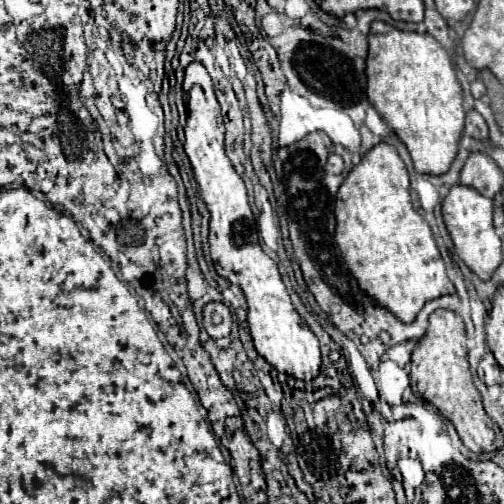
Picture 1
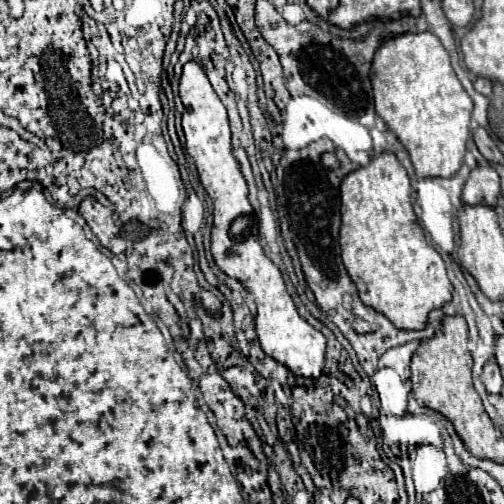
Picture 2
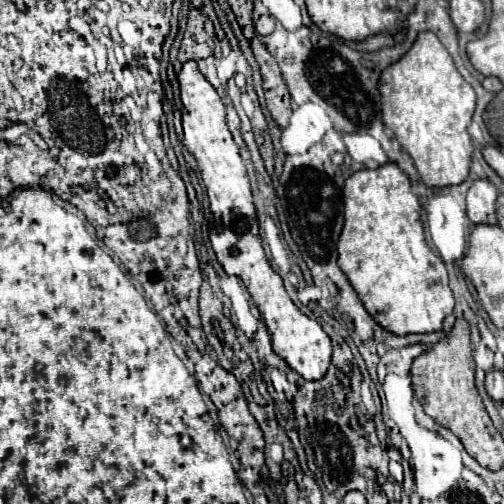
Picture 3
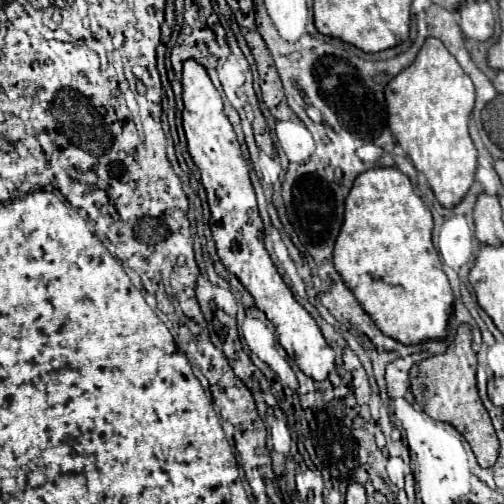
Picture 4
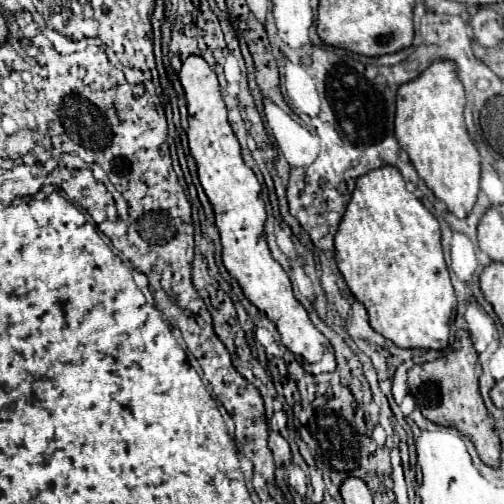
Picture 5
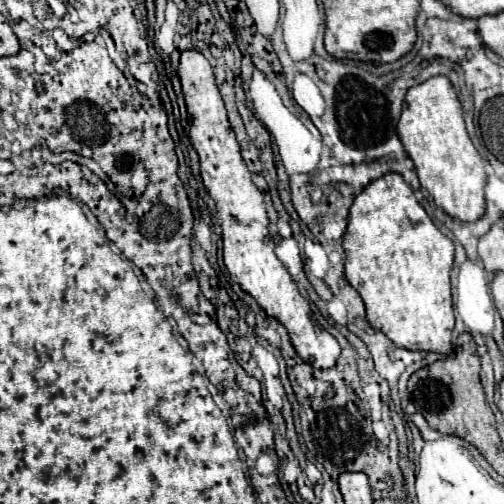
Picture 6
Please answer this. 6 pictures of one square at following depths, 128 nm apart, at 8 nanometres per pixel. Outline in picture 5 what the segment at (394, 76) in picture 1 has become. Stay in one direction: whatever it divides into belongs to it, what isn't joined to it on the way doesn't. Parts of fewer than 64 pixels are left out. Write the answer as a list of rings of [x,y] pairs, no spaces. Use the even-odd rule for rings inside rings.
[[[450,60],[434,62],[422,76],[418,76],[412,82],[406,82],[398,88],[396,98],[396,120],[394,120],[394,132],[400,146],[408,152],[412,166],[416,168],[418,176],[426,182],[426,186],[434,192],[438,200],[442,200],[448,206],[448,212],[452,212],[456,218],[466,218],[472,212],[472,206],[476,204],[478,192],[480,192],[480,154],[476,146],[472,144],[466,124],[464,124],[464,86],[458,80],[456,66]]]

